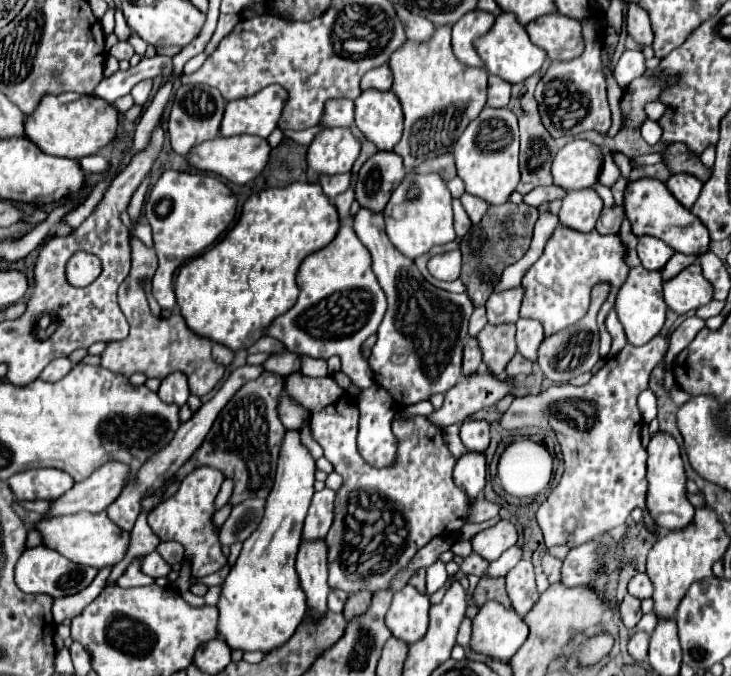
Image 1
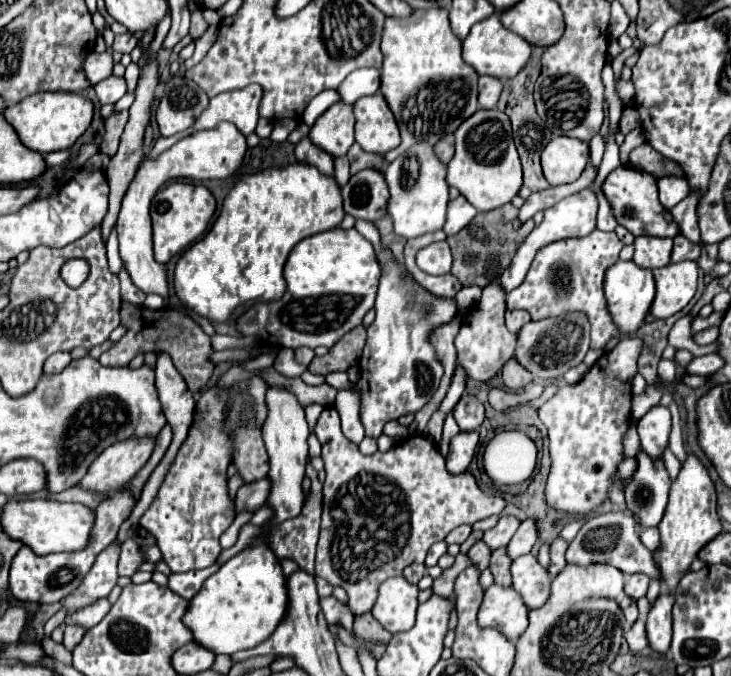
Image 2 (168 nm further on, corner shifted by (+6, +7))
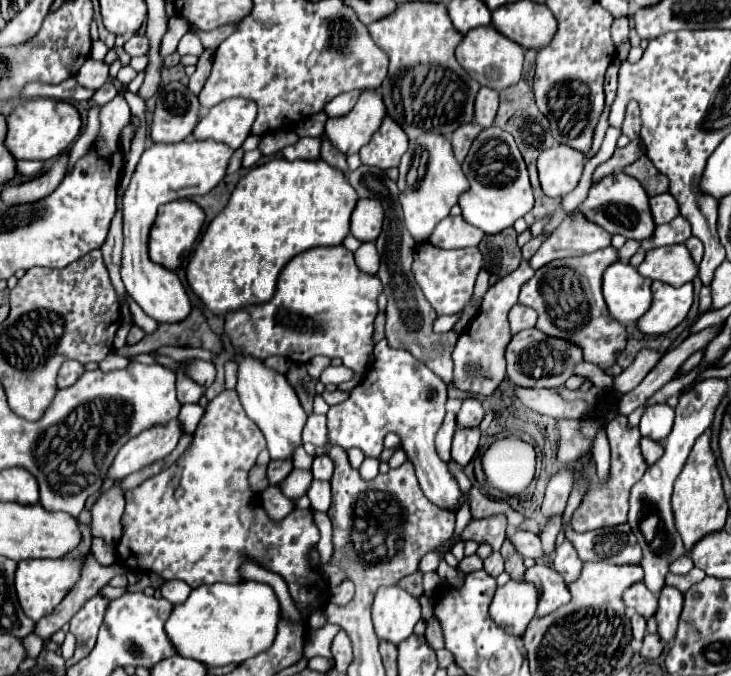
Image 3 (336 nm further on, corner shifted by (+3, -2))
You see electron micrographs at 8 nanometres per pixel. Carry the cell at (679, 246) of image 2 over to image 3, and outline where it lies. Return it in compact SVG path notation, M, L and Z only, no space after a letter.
M691 237L691 239L685 243L685 247L691 251L693 261L695 261L695 263L701 263L701 259L703 259L703 243L701 243L697 237Z

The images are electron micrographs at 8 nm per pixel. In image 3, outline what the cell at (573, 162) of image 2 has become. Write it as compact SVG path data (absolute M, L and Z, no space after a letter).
M553 145L541 151L537 159L537 171L541 189L547 197L563 197L573 191L581 179L585 155L573 147Z

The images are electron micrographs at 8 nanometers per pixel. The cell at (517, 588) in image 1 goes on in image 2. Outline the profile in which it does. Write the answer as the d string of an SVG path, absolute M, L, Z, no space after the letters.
M532 554L512 560L512 588L522 596L528 608L540 608L550 596L550 574Z

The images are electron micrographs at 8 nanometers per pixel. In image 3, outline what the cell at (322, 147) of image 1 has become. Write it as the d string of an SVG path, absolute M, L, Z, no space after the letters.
M363 89L361 97L347 117L327 119L325 133L339 151L351 155L371 141L373 133L381 127L385 115L387 109L383 105L381 93L375 89Z

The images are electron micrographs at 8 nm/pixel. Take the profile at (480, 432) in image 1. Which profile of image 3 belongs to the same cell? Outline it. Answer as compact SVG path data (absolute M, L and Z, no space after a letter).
M467 397L461 405L461 411L457 413L457 425L459 427L479 427L483 417L485 417L485 411L481 403L475 397Z

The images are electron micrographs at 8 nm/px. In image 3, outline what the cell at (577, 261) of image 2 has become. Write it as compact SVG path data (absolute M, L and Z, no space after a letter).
M613 247L595 251L591 255L551 261L547 267L541 267L531 277L531 281L523 285L523 291L519 295L519 303L533 307L539 313L539 331L549 337L557 337L571 345L577 345L583 351L583 359L603 371L617 363L617 357L627 345L625 327L609 315L601 295L603 271L613 261L617 261L617 249Z

